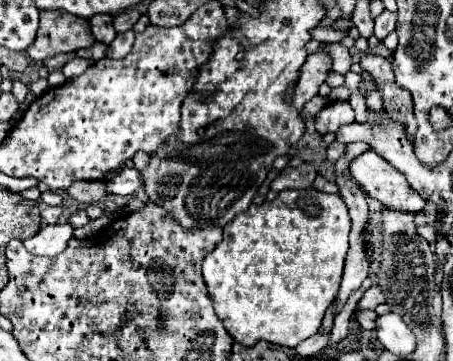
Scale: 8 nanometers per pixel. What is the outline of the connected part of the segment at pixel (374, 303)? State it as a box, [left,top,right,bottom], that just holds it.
[357,286,385,308]

